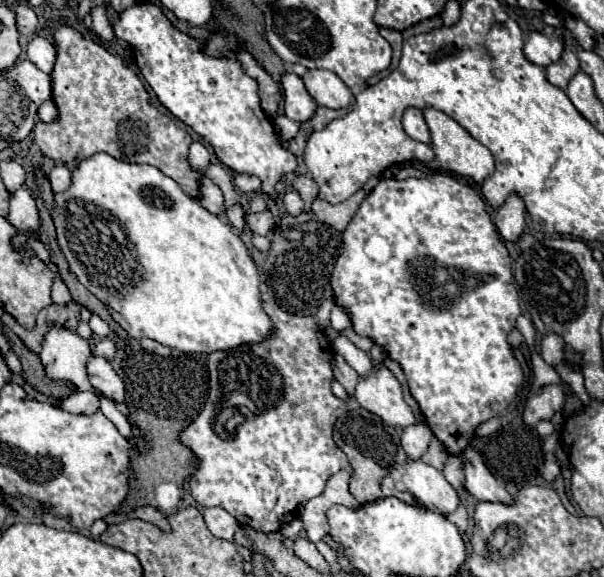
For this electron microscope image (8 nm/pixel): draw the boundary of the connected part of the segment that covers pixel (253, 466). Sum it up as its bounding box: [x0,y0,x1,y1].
[181,301,349,533]

